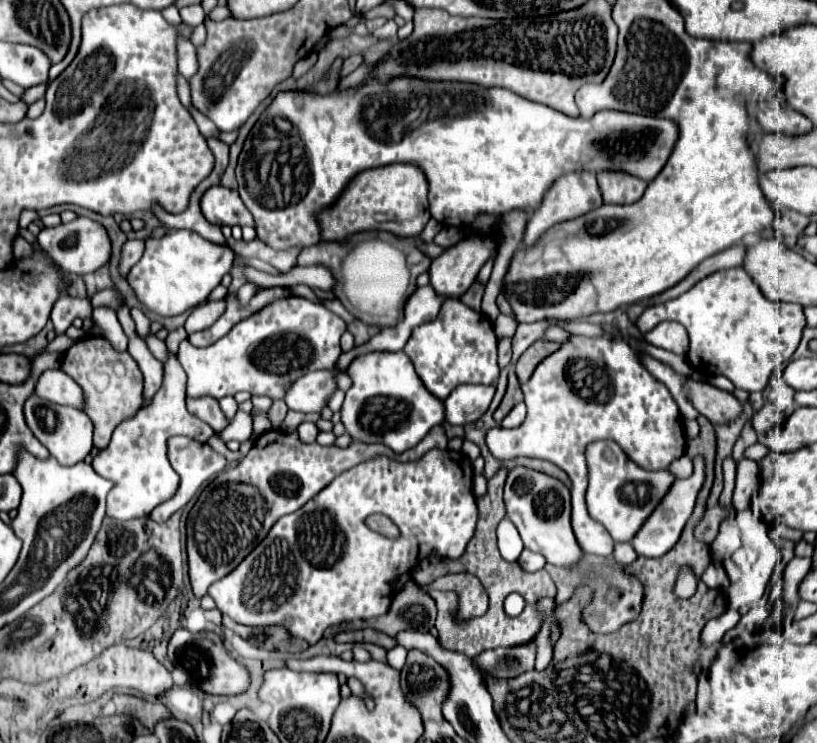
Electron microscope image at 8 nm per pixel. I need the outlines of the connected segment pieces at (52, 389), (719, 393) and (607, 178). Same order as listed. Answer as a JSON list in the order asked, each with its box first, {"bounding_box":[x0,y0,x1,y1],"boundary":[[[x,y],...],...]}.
[{"bounding_box":[36,370,86,410],"boundary":[[[46,370],[36,382],[36,394],[44,400],[84,410],[86,396],[82,388],[62,370]]]},{"bounding_box":[688,378,742,426],"boundary":[[[688,378],[688,398],[714,426],[728,426],[742,414],[742,402],[736,400],[734,394],[714,388],[712,384],[694,382]]]},{"bounding_box":[598,172,648,204],"boundary":[[[600,172],[598,186],[606,204],[632,204],[642,198],[648,184],[630,174]]]}]

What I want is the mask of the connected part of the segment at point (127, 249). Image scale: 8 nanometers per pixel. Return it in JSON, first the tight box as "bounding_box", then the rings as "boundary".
{"bounding_box":[118,240,144,278],"boundary":[[[128,240],[122,248],[122,254],[120,254],[120,264],[118,264],[118,272],[122,278],[128,276],[130,268],[140,260],[144,252],[144,242],[142,240]]]}

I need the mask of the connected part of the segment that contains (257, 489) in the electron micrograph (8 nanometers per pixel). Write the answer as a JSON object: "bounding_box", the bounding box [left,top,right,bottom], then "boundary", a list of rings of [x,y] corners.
{"bounding_box":[188,430,390,600],"boundary":[[[270,430],[262,434],[236,468],[226,468],[196,500],[188,514],[188,566],[198,600],[218,578],[230,574],[270,532],[280,516],[302,508],[336,476],[374,456],[388,456],[390,448],[352,442],[348,448],[304,444],[296,432]]]}

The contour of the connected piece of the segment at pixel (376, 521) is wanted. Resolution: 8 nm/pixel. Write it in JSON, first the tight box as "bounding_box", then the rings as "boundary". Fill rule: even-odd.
{"bounding_box":[366,514,398,538],"boundary":[[[372,514],[370,518],[366,518],[366,524],[368,524],[372,530],[376,530],[376,532],[388,536],[388,538],[396,538],[396,536],[398,536],[398,528],[392,524],[390,518],[386,518],[386,516],[382,516],[382,514]]]}

